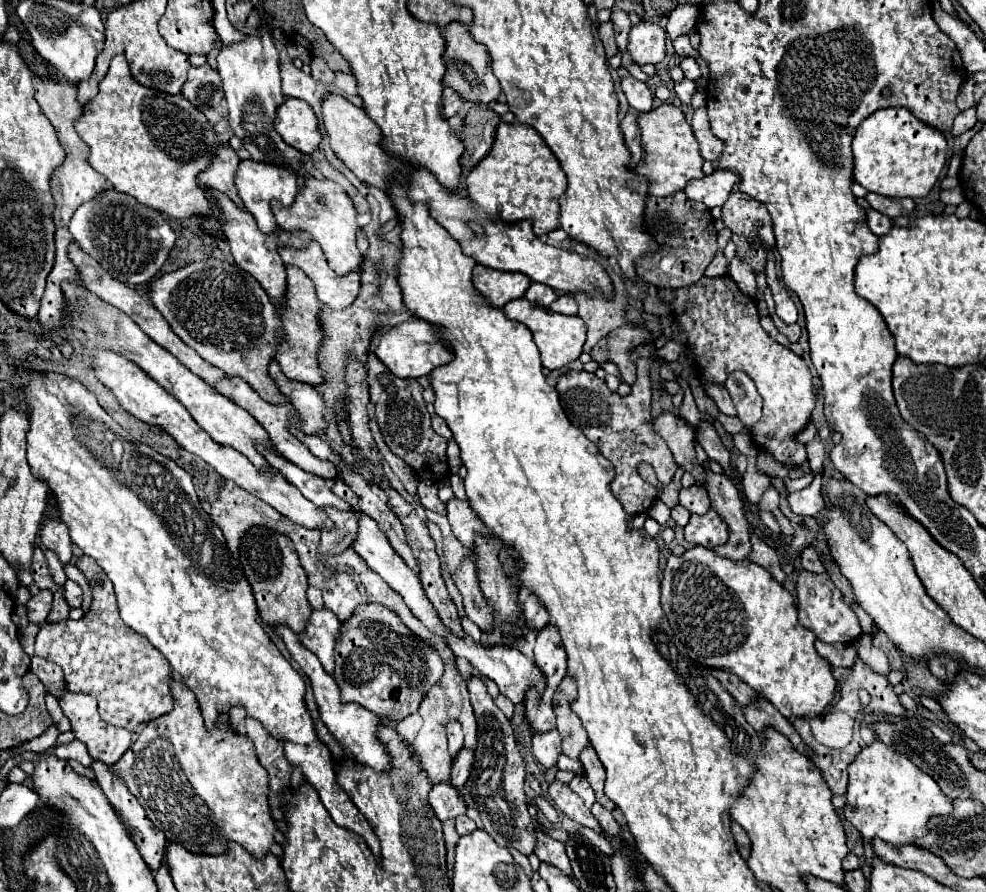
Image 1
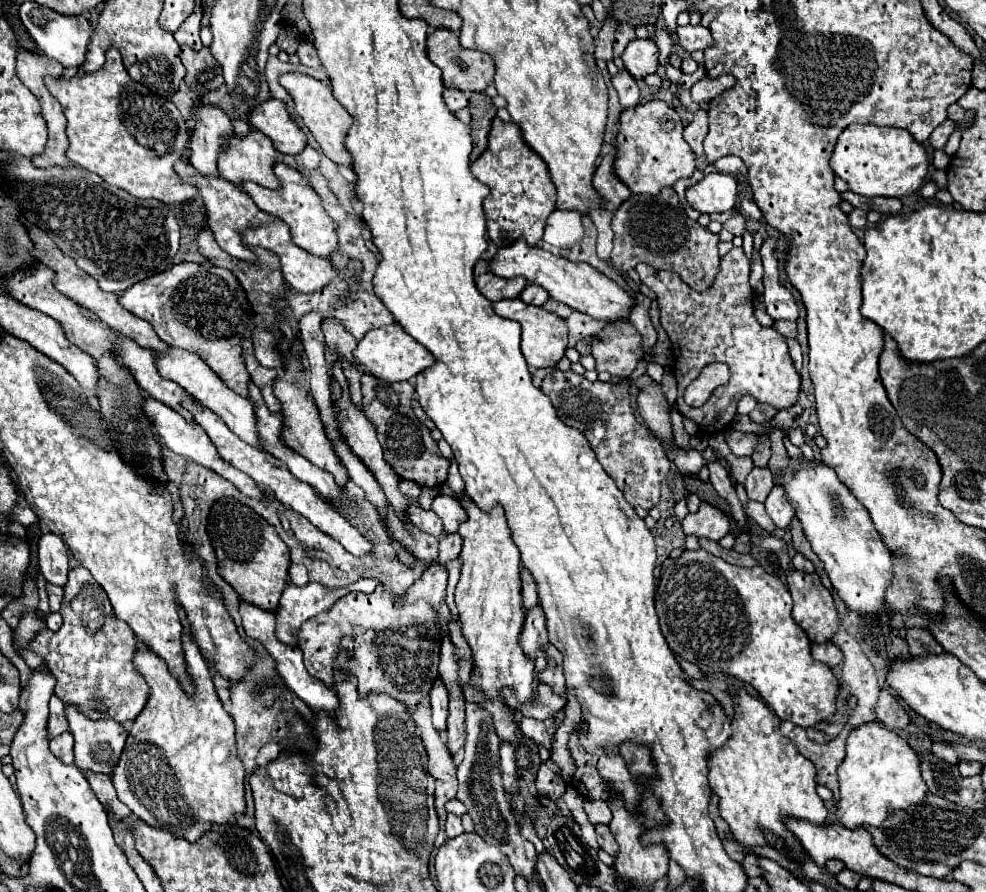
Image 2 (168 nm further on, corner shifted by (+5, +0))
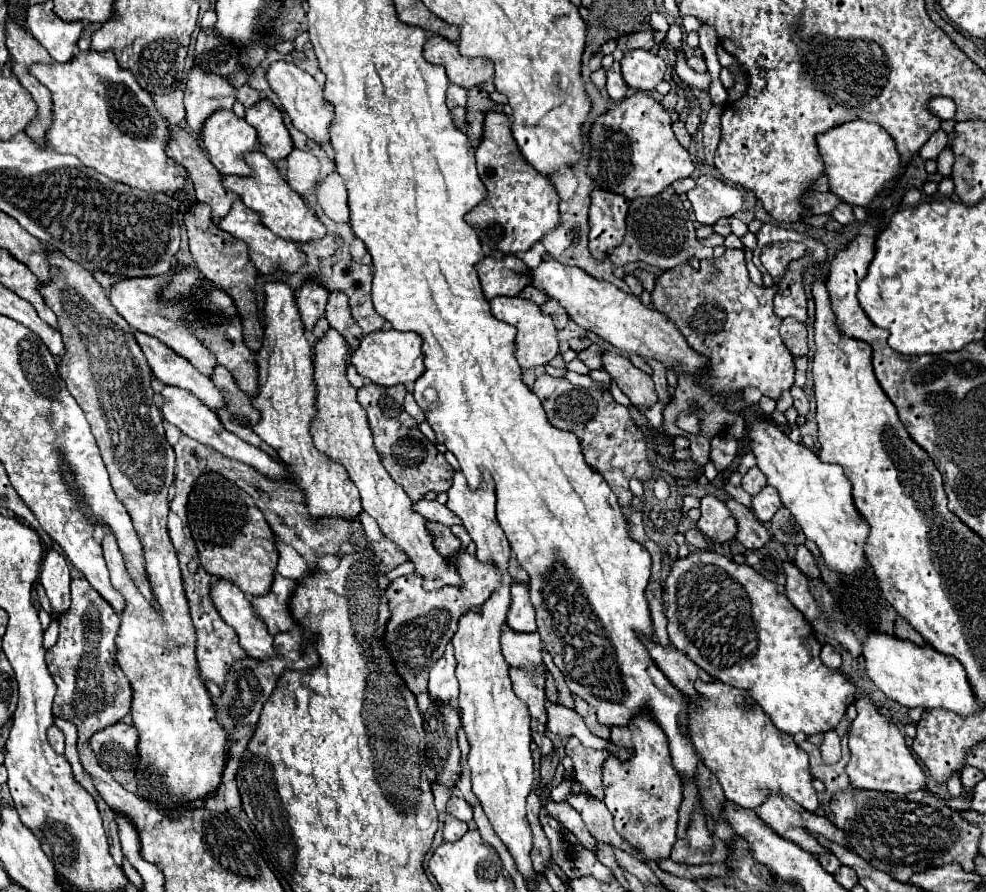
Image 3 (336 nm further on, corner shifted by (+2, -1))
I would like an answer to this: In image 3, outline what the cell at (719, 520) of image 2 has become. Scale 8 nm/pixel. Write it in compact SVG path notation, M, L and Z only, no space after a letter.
M705 496L705 498L701 498L701 518L697 520L697 528L709 540L729 542L735 538L737 522L719 498Z

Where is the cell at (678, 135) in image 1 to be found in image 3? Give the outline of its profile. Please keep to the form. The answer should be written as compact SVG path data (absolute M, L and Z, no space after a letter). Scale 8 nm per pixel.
M645 92L621 100L621 104L599 116L589 134L591 160L587 166L595 184L633 200L637 196L657 196L675 180L691 176L695 164L691 154L677 142L671 124L669 112Z

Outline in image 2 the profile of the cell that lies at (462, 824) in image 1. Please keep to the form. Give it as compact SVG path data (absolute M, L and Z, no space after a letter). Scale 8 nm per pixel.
M448 813L448 819L446 819L446 835L452 839L452 837L458 837L458 835L462 835L462 833L464 833L464 829L462 829L460 817Z

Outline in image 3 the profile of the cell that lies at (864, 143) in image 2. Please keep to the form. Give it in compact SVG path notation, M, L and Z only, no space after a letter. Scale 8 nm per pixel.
M865 120L841 124L825 134L819 134L817 146L825 162L825 174L829 176L831 192L847 204L869 206L877 194L891 186L895 178L901 180L905 176L903 158L895 140L877 124L869 124Z

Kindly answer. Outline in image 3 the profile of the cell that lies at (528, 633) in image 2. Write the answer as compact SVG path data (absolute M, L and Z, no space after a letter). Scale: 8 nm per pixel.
M515 582L511 586L511 594L513 594L513 606L509 608L507 626L515 632L525 632L525 634L537 632L535 610L529 600L529 586Z

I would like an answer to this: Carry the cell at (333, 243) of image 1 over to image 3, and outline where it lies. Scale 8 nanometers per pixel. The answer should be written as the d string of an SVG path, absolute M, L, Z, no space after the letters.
M251 152L247 154L247 164L255 170L253 176L223 176L223 186L235 194L241 196L243 204L255 212L261 214L261 220L263 224L275 232L277 236L285 238L285 240L291 240L291 242L299 242L299 244L305 244L305 242L315 242L315 240L321 240L327 230L325 226L319 222L319 218L313 214L309 202L297 194L289 184L287 180L281 176L279 168L261 152Z

